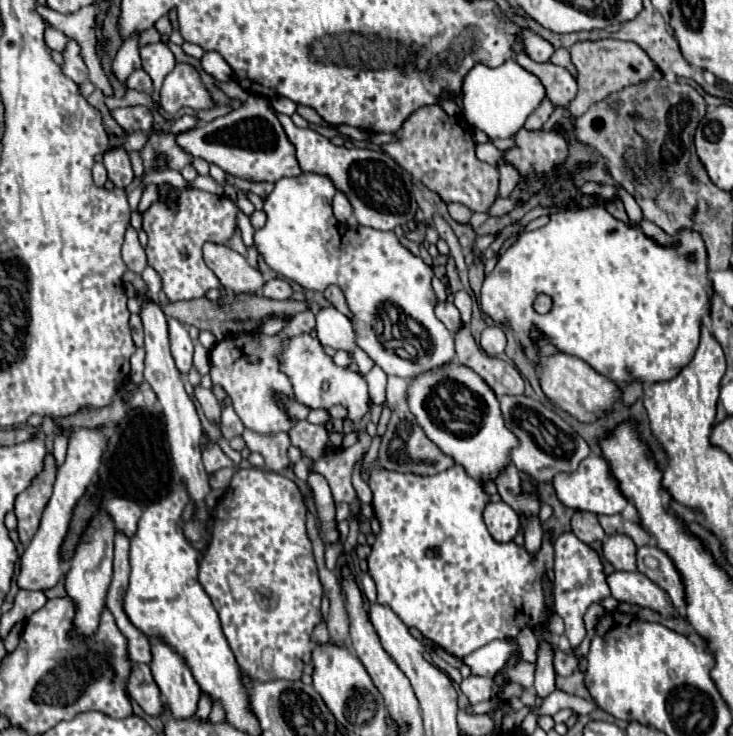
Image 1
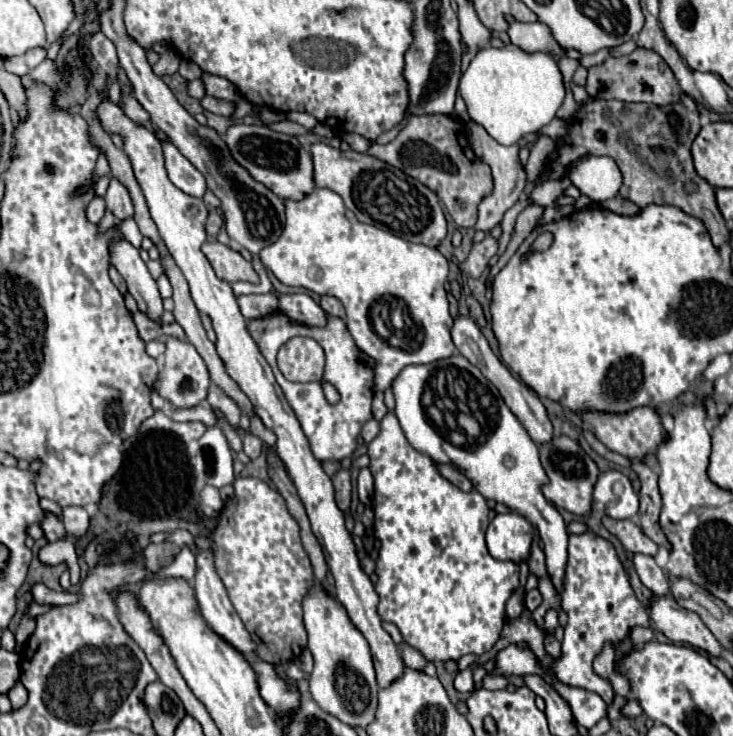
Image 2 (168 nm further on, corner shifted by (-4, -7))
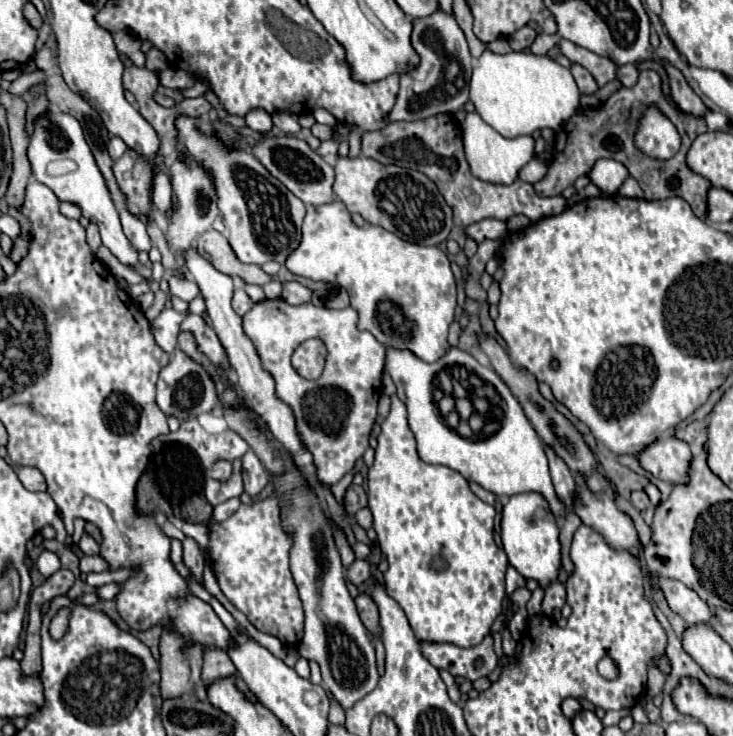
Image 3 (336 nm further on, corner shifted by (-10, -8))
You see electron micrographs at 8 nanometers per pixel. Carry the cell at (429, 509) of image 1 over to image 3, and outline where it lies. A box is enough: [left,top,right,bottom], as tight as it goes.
[367,394,507,648]

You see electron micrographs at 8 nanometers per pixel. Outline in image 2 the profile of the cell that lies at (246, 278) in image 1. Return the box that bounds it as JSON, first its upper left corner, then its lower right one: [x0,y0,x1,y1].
[203,241,259,283]

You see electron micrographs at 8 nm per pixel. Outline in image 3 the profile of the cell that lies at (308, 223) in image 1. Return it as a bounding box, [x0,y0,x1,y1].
[285,200,457,362]

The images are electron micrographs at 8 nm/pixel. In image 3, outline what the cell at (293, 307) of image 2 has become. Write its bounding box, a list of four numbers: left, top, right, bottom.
[281,282,311,304]

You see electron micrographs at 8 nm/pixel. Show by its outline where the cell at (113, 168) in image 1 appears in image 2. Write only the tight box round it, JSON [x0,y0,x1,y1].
[105,177,133,219]

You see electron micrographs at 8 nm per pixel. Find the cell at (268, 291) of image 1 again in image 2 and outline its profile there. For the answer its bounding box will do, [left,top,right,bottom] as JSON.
[237,293,279,319]

